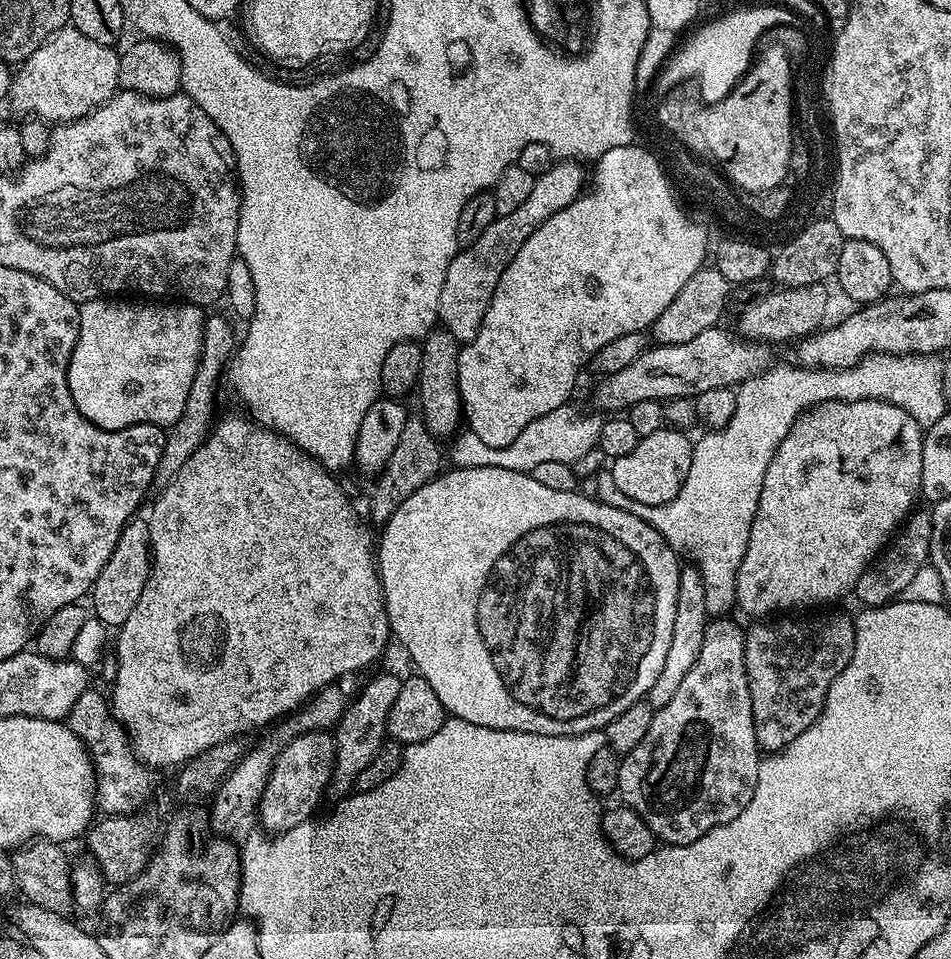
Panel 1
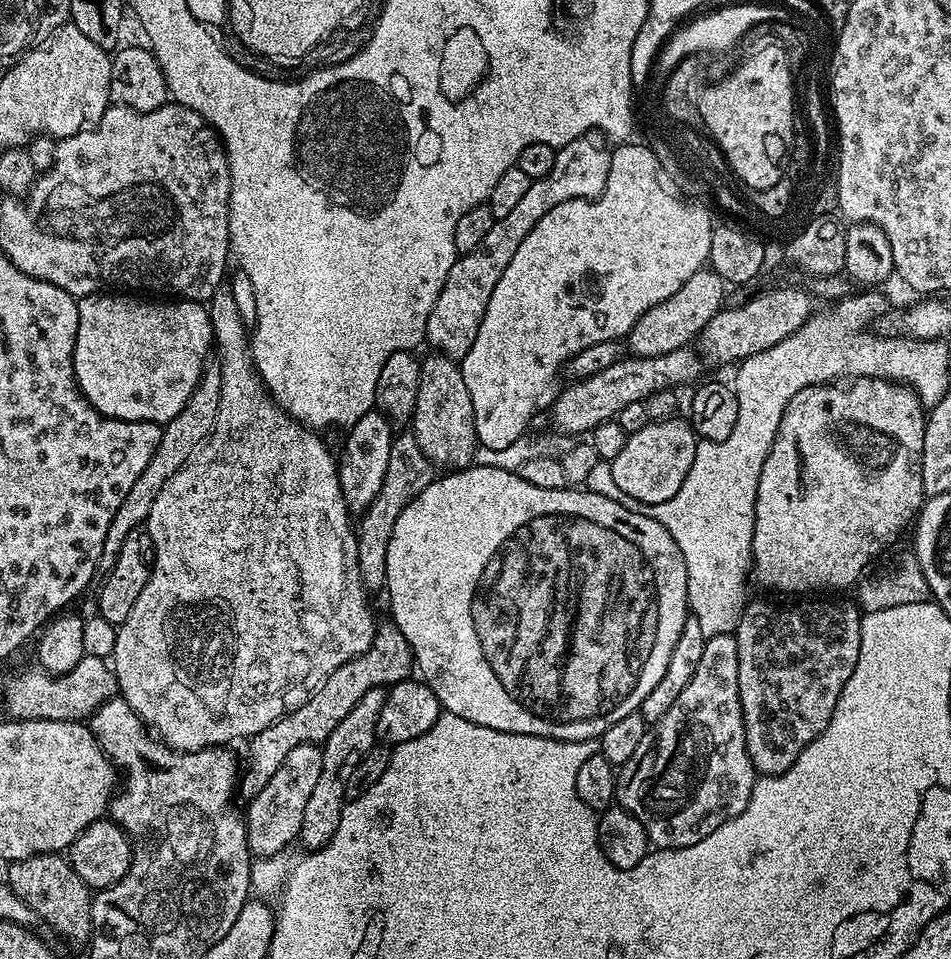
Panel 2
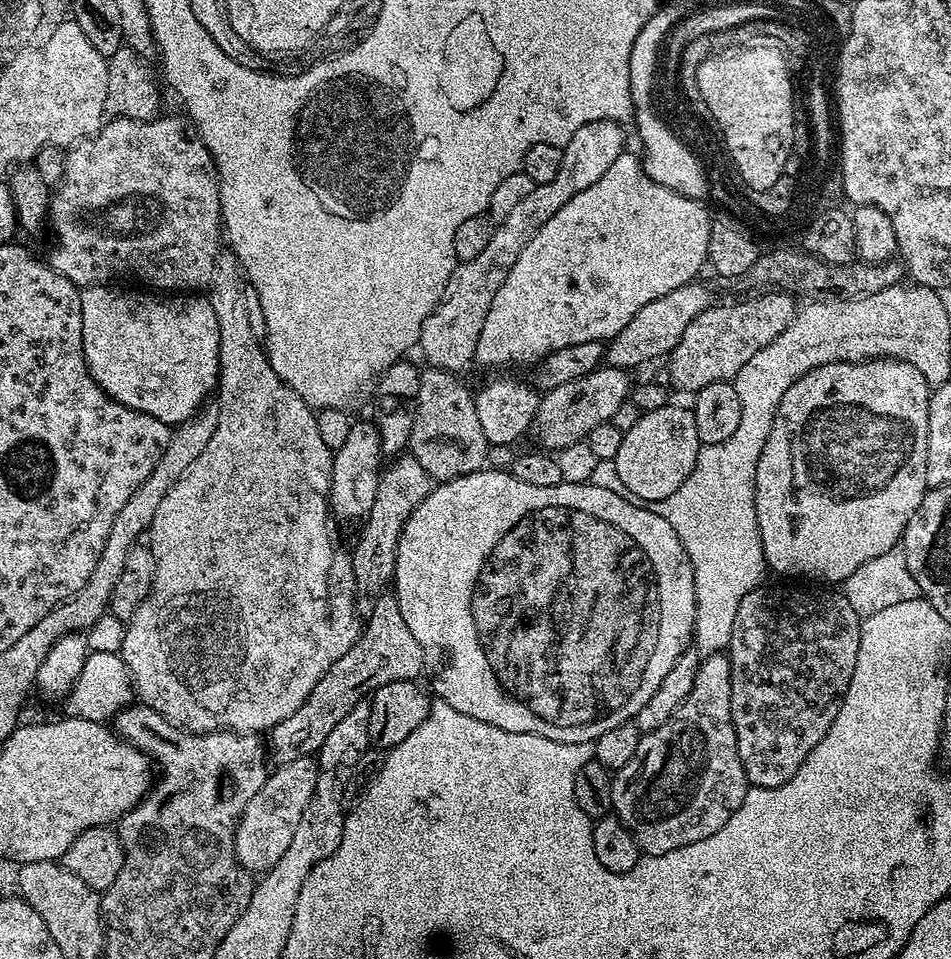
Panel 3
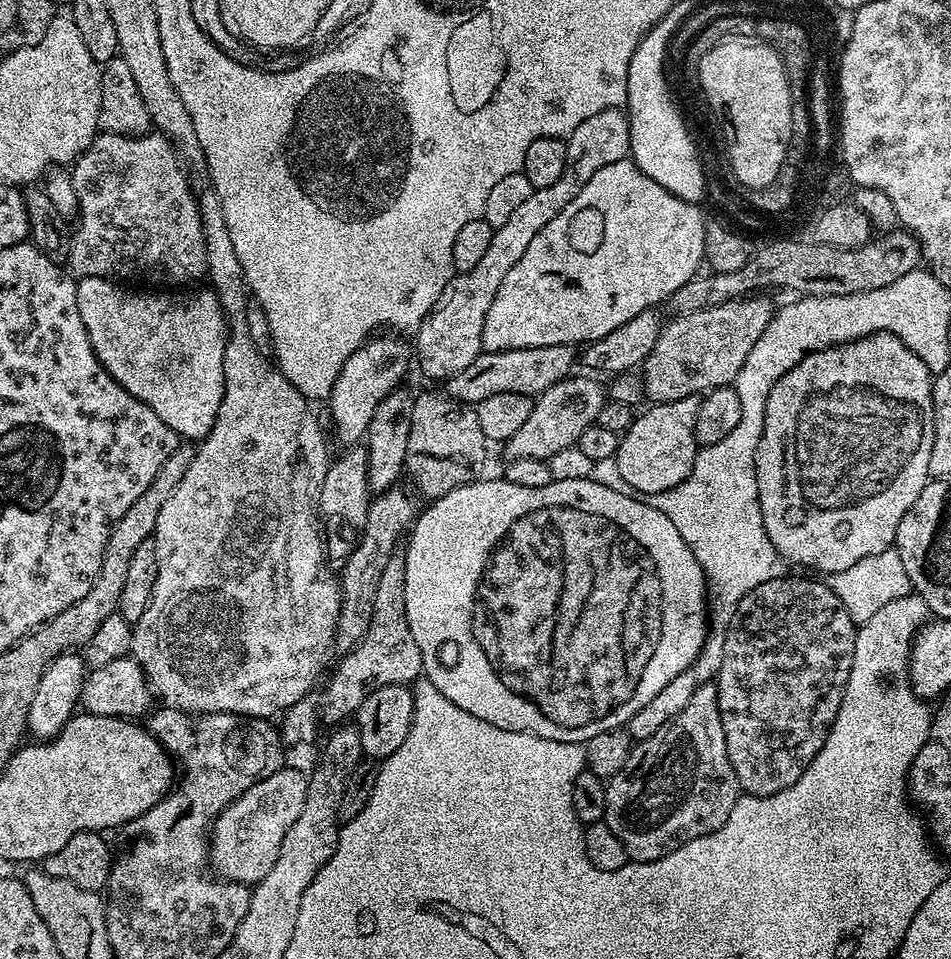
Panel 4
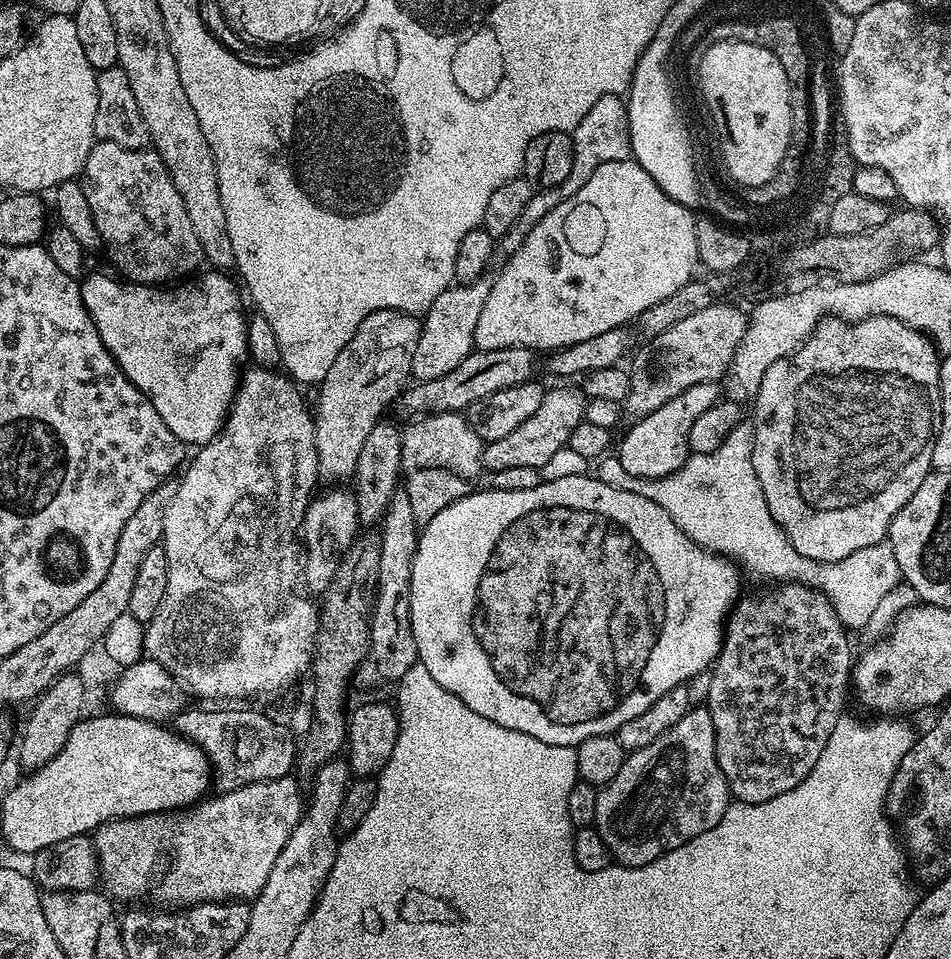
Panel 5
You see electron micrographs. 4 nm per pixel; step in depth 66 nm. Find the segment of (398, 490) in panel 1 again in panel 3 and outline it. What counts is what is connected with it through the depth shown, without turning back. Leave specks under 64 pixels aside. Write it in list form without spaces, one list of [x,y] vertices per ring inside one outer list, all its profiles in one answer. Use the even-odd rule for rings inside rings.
[[[410,454],[395,457],[380,473],[374,506],[364,527],[355,537],[356,549],[352,552],[352,576],[356,579],[356,604],[364,614],[371,612],[372,604],[389,591],[390,581],[396,575],[396,555],[402,530],[414,510],[432,493],[434,481]]]

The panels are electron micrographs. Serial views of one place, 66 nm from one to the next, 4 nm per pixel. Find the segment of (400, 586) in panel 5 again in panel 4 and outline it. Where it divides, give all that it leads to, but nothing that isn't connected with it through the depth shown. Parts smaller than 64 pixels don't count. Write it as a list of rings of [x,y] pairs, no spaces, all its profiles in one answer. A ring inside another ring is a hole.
[[[393,552],[382,578],[378,578],[378,590],[374,590],[374,614],[370,618],[368,632],[355,648],[343,653],[340,662],[331,669],[330,675],[323,681],[319,690],[305,694],[293,708],[283,713],[282,735],[285,745],[312,744],[323,724],[340,726],[366,702],[374,690],[391,684],[411,685],[423,673],[422,650],[410,634],[410,622],[406,618],[406,566],[404,552]]]

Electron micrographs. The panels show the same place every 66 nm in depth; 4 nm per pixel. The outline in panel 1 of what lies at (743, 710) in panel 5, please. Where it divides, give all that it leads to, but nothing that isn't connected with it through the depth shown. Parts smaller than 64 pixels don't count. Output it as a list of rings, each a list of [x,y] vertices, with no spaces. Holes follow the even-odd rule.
[[[828,612],[825,616],[808,616],[805,620],[768,618],[756,622],[744,633],[746,642],[746,678],[750,682],[750,702],[754,710],[754,734],[765,753],[781,752],[798,734],[810,730],[822,714],[830,686],[846,670],[854,654],[856,626],[853,617],[840,612]]]

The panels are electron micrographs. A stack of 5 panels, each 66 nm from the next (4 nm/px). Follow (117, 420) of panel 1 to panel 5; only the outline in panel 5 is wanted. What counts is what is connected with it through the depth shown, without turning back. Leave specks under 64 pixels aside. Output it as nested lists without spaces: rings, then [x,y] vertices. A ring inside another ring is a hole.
[[[208,270],[205,276],[197,275],[175,286],[133,284],[112,276],[88,272],[79,281],[82,302],[92,316],[106,350],[110,350],[126,378],[130,378],[134,387],[152,403],[154,410],[162,414],[162,422],[170,426],[181,444],[209,444],[228,418],[228,409],[232,407],[236,385],[242,375],[240,359],[243,361],[248,355],[248,320],[244,316],[237,281],[232,281],[220,270]]]

